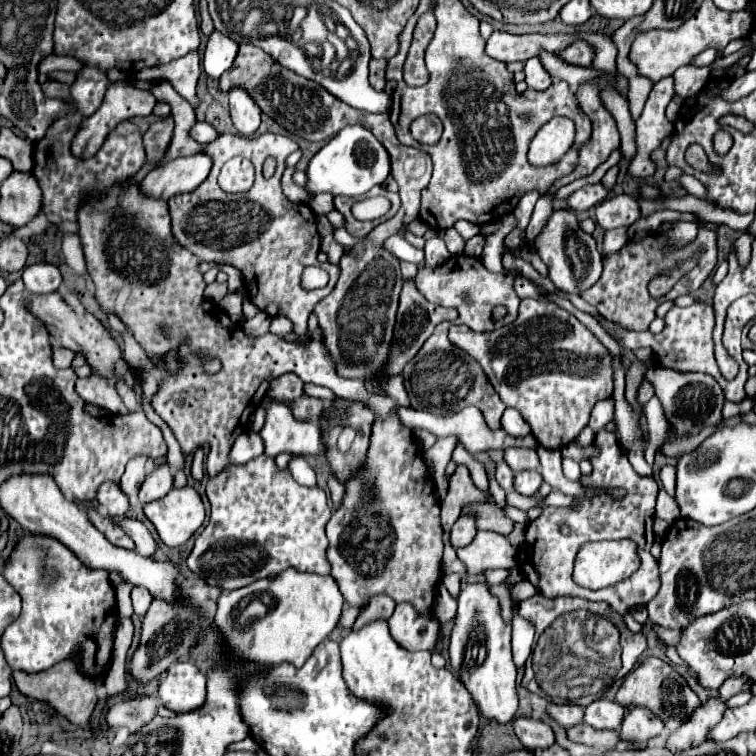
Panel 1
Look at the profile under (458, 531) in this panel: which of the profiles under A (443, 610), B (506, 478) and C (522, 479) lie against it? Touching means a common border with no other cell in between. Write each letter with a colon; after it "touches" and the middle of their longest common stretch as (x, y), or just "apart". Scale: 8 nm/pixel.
A: apart
B: apart
C: apart

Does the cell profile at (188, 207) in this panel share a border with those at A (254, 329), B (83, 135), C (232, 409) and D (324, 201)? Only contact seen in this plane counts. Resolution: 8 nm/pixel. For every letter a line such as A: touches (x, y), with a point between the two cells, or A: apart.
A: touches (265, 313)
B: touches (153, 96)
C: touches (177, 239)
D: touches (312, 210)

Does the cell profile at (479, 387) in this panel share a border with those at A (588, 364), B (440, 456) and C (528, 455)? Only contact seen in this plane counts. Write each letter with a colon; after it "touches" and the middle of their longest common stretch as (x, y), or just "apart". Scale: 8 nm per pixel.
A: touches (478, 363)
B: apart
C: apart

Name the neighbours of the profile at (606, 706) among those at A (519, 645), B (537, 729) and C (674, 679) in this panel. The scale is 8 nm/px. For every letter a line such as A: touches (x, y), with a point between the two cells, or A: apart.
A: apart
B: apart
C: touches (619, 703)

